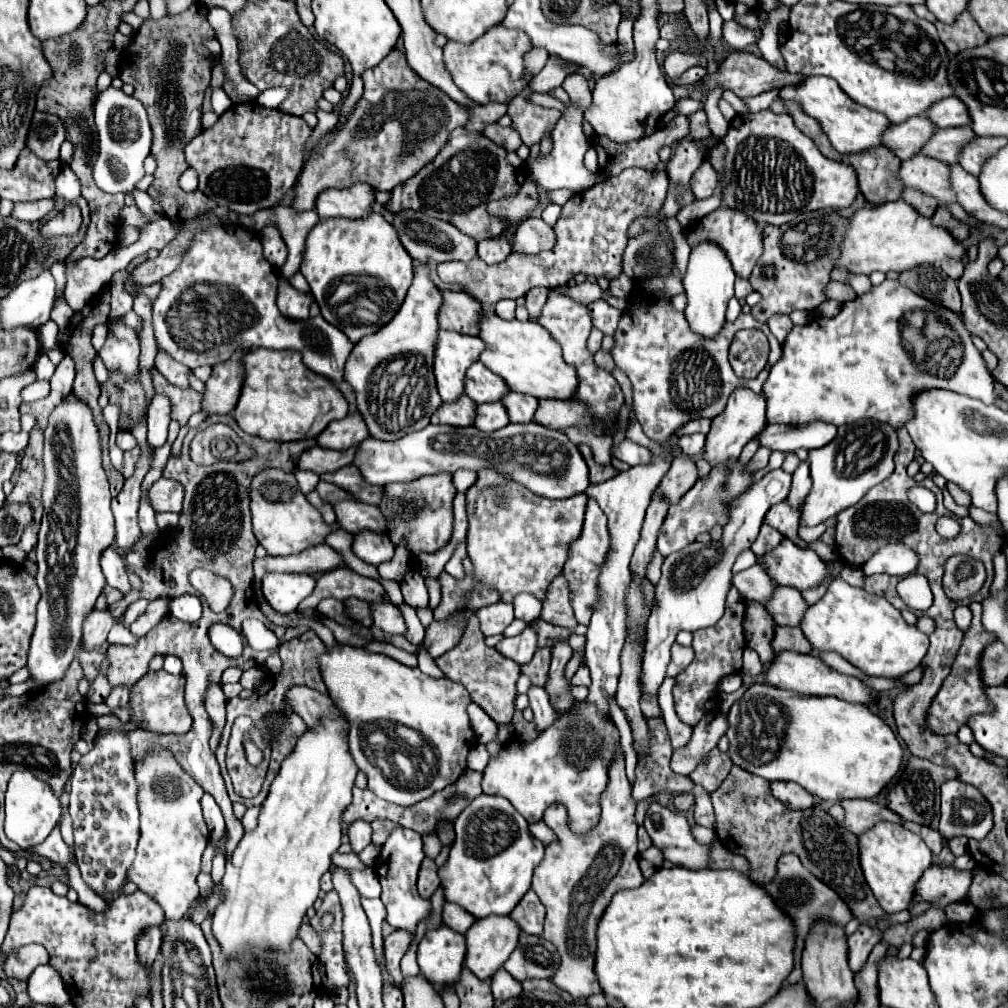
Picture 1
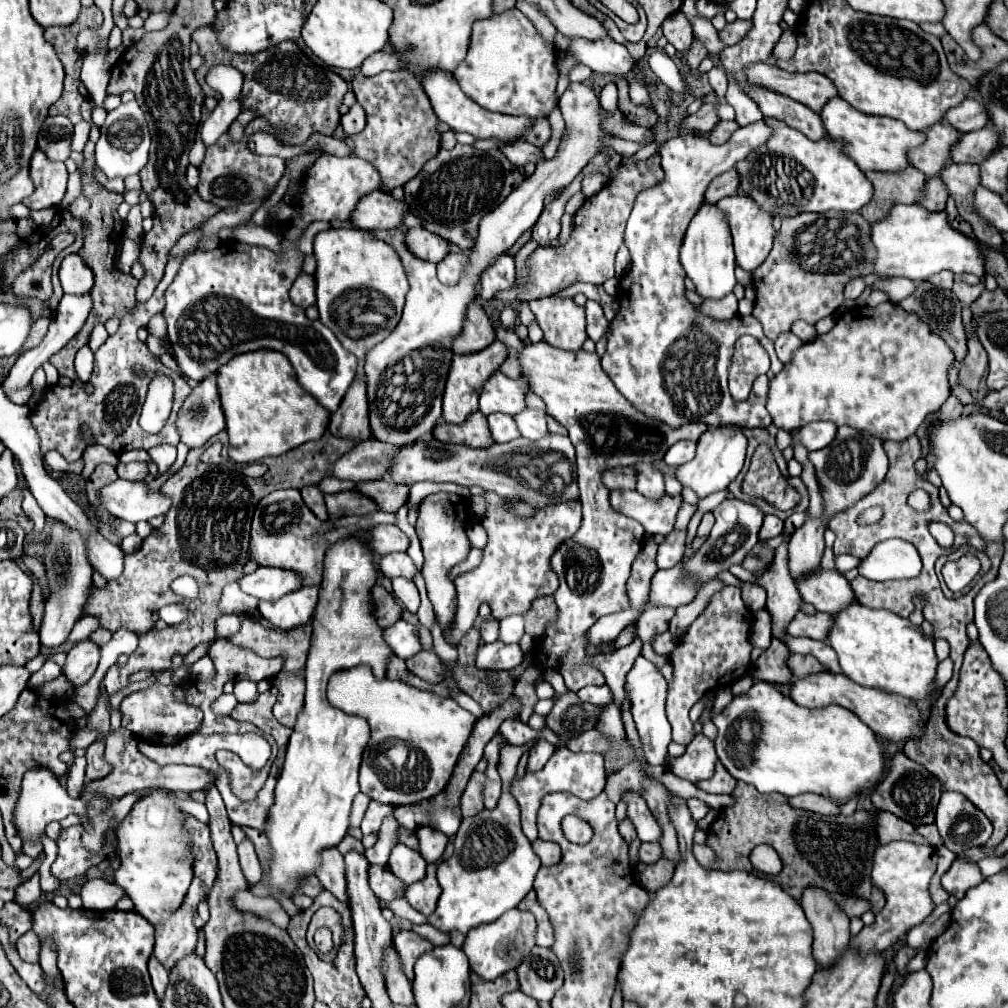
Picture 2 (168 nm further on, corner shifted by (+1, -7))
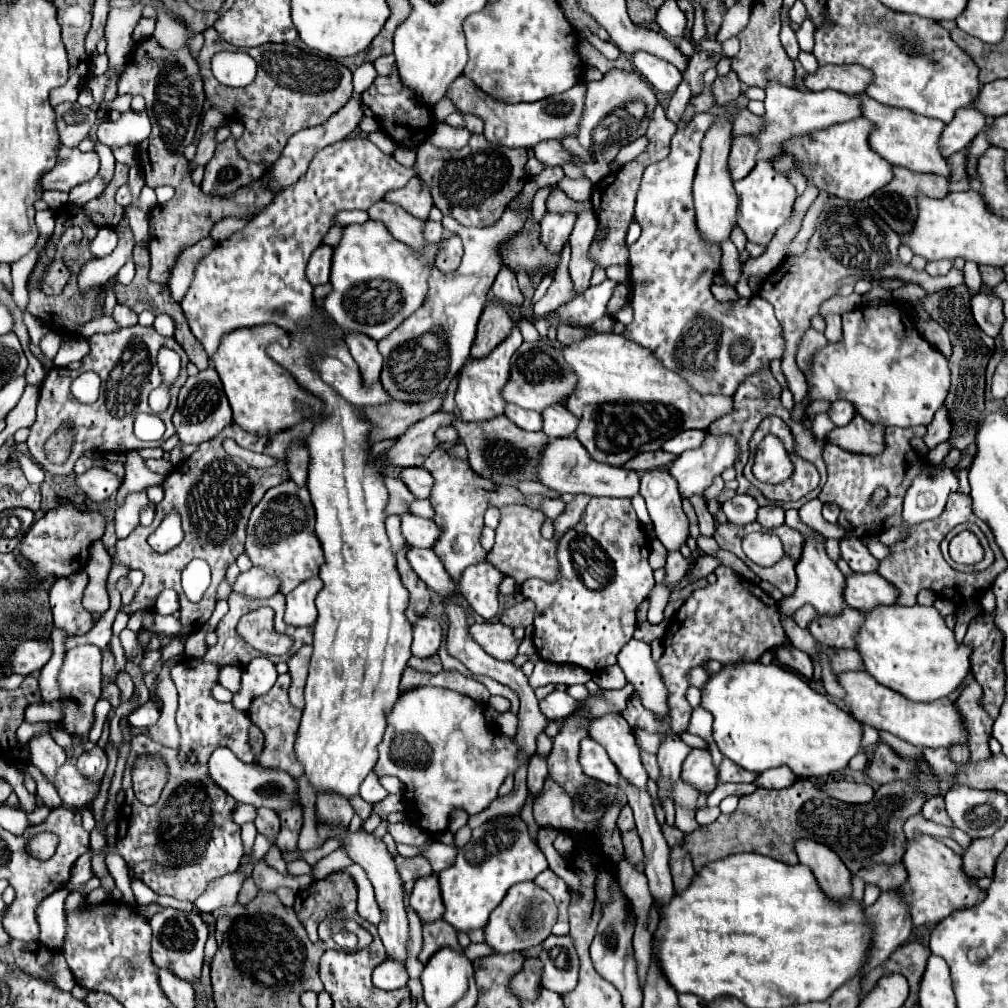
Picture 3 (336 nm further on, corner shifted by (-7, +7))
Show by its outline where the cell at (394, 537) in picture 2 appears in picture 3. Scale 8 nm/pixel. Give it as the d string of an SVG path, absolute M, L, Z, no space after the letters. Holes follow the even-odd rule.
M401 515L401 531L411 547L421 549L431 549L441 533L433 519L423 519L417 515Z

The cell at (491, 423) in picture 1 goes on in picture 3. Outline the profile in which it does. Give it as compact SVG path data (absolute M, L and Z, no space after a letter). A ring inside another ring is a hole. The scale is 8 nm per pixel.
M509 403L509 405L505 407L505 415L507 415L515 425L519 425L519 427L525 429L525 431L541 431L541 429L543 429L543 417L541 417L541 413L537 413L537 411L525 411L525 409L521 409L521 407Z

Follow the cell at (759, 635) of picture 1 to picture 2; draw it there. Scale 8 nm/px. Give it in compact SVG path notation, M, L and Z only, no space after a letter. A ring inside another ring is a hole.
M773 637L771 647L761 653L761 657L755 661L755 673L753 677L767 681L767 683L789 683L791 671L785 667L785 655L789 655L787 647Z

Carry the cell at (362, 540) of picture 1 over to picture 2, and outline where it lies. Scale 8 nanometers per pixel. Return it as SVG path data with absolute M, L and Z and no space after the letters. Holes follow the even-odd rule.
M389 553L379 559L379 571L389 579L395 579L395 577L413 579L417 569L407 553Z

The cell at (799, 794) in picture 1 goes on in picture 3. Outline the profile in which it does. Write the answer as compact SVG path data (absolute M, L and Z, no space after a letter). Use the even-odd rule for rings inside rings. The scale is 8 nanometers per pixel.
M839 781L839 783L827 783L823 789L827 795L837 797L843 803L867 803L869 799L873 799L875 791L871 785L867 783L853 783L853 781Z

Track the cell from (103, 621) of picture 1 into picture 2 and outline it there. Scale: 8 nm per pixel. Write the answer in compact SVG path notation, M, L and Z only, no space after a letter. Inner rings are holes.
M89 637L79 643L67 653L65 663L65 677L73 687L79 687L91 679L99 663L99 645Z

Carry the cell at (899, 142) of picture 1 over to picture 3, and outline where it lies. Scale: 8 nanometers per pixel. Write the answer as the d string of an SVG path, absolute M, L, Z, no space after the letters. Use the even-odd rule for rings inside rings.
M965 107L959 109L953 117L953 121L945 127L943 135L941 135L941 153L943 157L949 157L965 147L969 147L969 143L975 139L975 135L979 131L985 129L985 115L975 109L975 107Z

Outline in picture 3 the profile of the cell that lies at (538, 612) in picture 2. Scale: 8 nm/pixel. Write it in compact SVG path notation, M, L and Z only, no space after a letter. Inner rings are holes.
M529 599L517 601L513 607L505 609L501 615L501 623L507 627L529 627L533 625L533 615L535 615L535 605Z

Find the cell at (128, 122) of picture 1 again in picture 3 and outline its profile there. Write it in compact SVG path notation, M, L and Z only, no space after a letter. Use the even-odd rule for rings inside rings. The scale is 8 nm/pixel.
M127 111L119 121L103 121L97 129L97 139L107 147L123 147L129 143L141 143L151 133L151 121L147 113Z

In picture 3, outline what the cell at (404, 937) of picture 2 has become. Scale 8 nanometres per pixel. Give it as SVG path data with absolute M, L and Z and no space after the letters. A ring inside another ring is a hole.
M443 919L423 925L423 949L419 953L419 961L427 963L443 947L451 947L453 951L463 953L463 947L457 943L457 931Z

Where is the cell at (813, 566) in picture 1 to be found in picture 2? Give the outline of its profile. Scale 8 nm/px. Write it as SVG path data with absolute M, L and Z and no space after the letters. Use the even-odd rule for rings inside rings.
M817 569L795 579L799 595L805 603L811 603L817 611L835 615L847 603L853 603L853 591L849 591L849 581L839 571Z

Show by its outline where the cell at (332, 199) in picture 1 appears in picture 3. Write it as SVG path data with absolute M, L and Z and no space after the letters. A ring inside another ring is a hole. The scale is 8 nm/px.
M413 177L405 187L397 189L393 193L387 193L385 199L401 205L413 217L423 219L423 221L429 217L429 211L433 209L433 199L431 199L429 187L419 177Z

